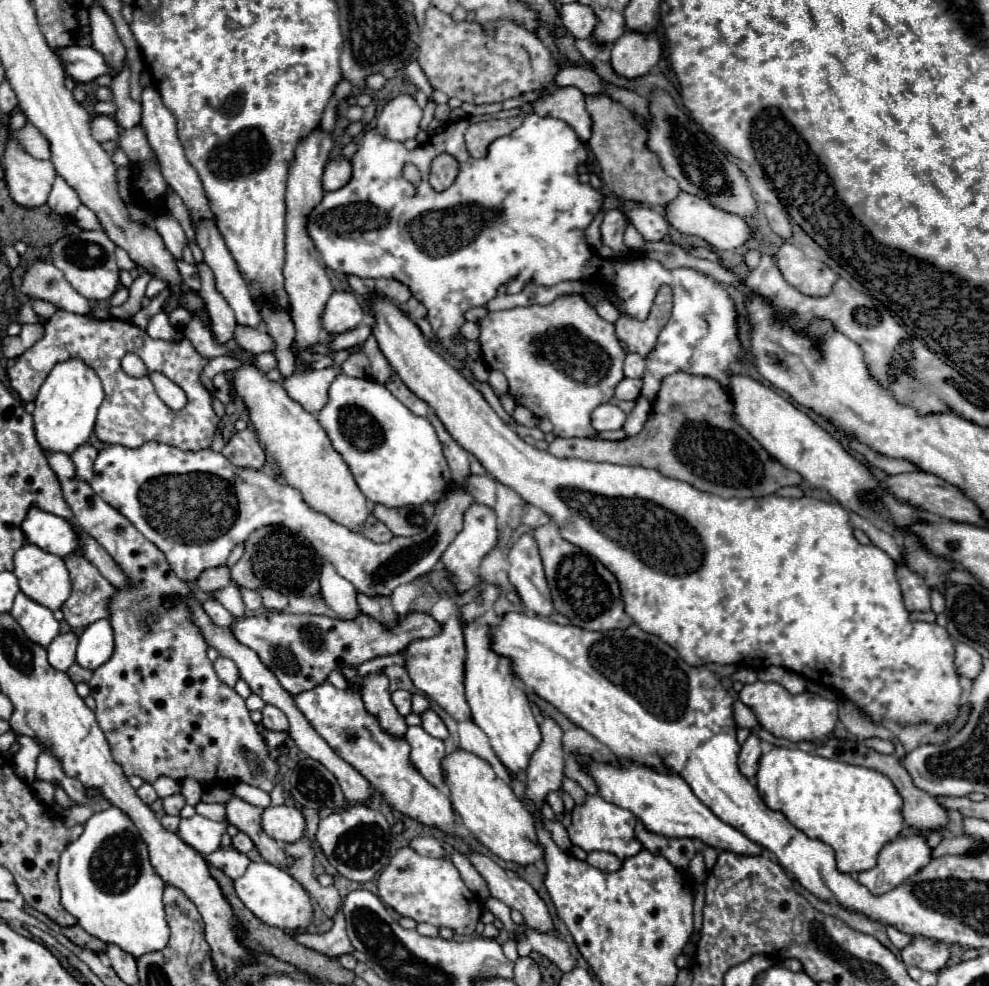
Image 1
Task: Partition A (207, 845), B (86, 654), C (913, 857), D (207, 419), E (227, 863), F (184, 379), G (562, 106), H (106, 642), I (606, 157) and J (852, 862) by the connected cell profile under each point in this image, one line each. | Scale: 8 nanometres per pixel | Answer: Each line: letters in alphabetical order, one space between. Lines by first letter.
A
B H
C
D F
E
G
I
J

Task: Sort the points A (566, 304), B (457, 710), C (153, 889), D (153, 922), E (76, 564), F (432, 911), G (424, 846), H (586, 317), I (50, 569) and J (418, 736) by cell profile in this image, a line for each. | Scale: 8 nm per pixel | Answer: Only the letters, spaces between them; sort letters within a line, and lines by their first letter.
A H
B
C D
E
F
G
I
J

